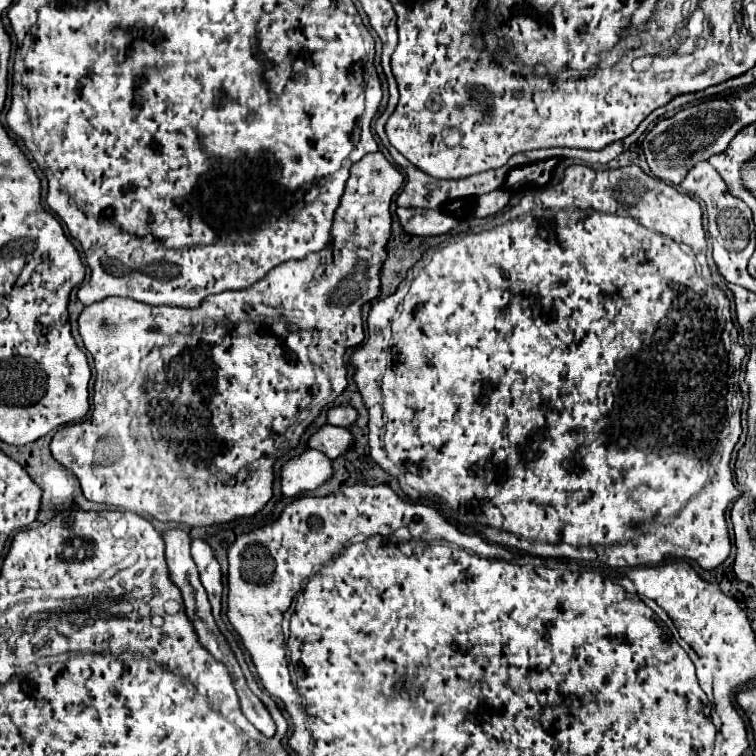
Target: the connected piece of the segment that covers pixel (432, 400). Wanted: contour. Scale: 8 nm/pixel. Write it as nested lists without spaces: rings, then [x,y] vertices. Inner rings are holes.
[[[571,166],[565,172],[565,180],[553,188],[541,190],[541,192],[533,192],[527,194],[517,206],[509,208],[503,212],[501,220],[499,216],[495,218],[495,222],[503,222],[491,230],[467,236],[459,242],[451,242],[447,246],[439,246],[439,248],[431,248],[421,262],[417,262],[408,272],[406,279],[401,282],[397,288],[397,292],[389,298],[385,298],[383,302],[375,304],[371,308],[371,314],[367,318],[367,331],[369,338],[365,344],[361,344],[359,348],[355,348],[351,364],[355,368],[355,382],[357,388],[363,396],[365,406],[369,408],[369,446],[371,446],[371,458],[383,468],[387,470],[387,456],[391,462],[401,464],[405,470],[405,478],[407,484],[413,486],[419,492],[427,492],[427,494],[435,494],[439,498],[443,498],[455,512],[459,512],[455,516],[457,522],[473,528],[477,534],[483,534],[489,542],[501,544],[501,546],[509,546],[515,550],[521,550],[525,554],[533,554],[533,556],[553,556],[553,558],[573,558],[573,560],[599,560],[605,562],[611,568],[637,568],[637,566],[655,566],[655,564],[663,564],[669,562],[671,558],[681,558],[681,560],[695,560],[703,570],[711,570],[717,568],[731,550],[729,544],[729,534],[727,534],[727,522],[725,522],[725,510],[727,506],[735,500],[735,486],[731,482],[731,470],[729,470],[729,460],[731,460],[731,452],[739,440],[741,434],[741,426],[737,424],[739,420],[739,368],[741,368],[741,360],[745,358],[745,350],[739,346],[737,342],[737,328],[733,326],[731,320],[731,312],[729,312],[729,298],[725,296],[725,292],[715,286],[711,282],[711,272],[707,264],[707,240],[705,240],[705,230],[701,224],[701,210],[699,210],[699,202],[689,198],[687,194],[681,194],[679,190],[675,190],[673,186],[661,182],[659,178],[647,176],[639,166],[625,166],[625,168],[615,168],[615,170],[591,170],[587,166]],[[383,396],[385,396],[385,414],[389,416],[387,420],[387,434],[385,434],[385,416],[383,416]],[[659,534],[665,534],[665,538],[657,538]]]

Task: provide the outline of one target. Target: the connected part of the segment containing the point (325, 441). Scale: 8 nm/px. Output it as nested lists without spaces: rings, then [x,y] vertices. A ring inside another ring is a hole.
[[[329,424],[323,426],[309,440],[309,448],[323,452],[331,460],[349,452],[353,444],[355,444],[355,438],[347,428],[335,428],[335,426],[329,426]]]

